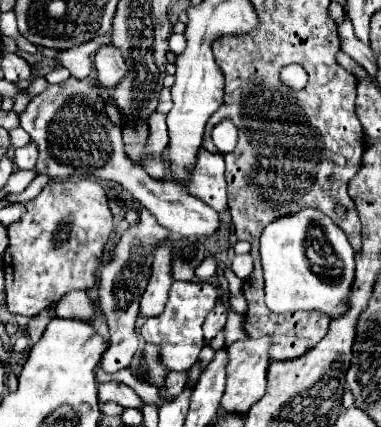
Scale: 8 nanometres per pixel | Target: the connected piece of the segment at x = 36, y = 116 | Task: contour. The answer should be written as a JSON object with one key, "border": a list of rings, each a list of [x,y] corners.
{"border":[[[69,78],[59,86],[49,86],[45,92],[37,94],[25,112],[19,116],[21,128],[31,136],[39,148],[39,160],[35,166],[37,176],[47,174],[49,180],[67,180],[71,176],[83,176],[93,180],[113,180],[133,194],[171,234],[171,238],[183,236],[209,236],[219,228],[219,214],[189,196],[185,188],[179,188],[173,180],[151,180],[147,172],[135,164],[123,144],[121,128],[115,126],[105,114],[103,98],[97,92],[95,80]]]}

